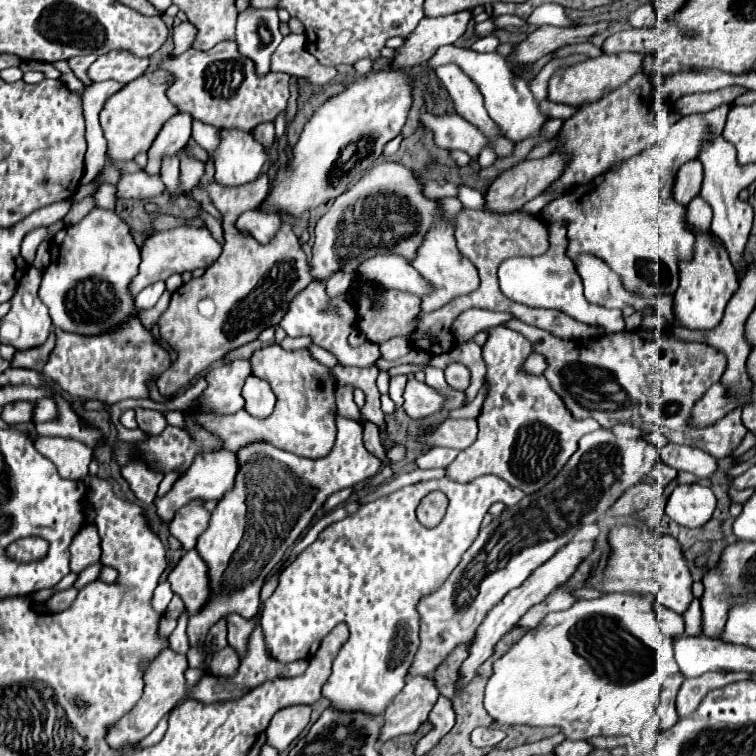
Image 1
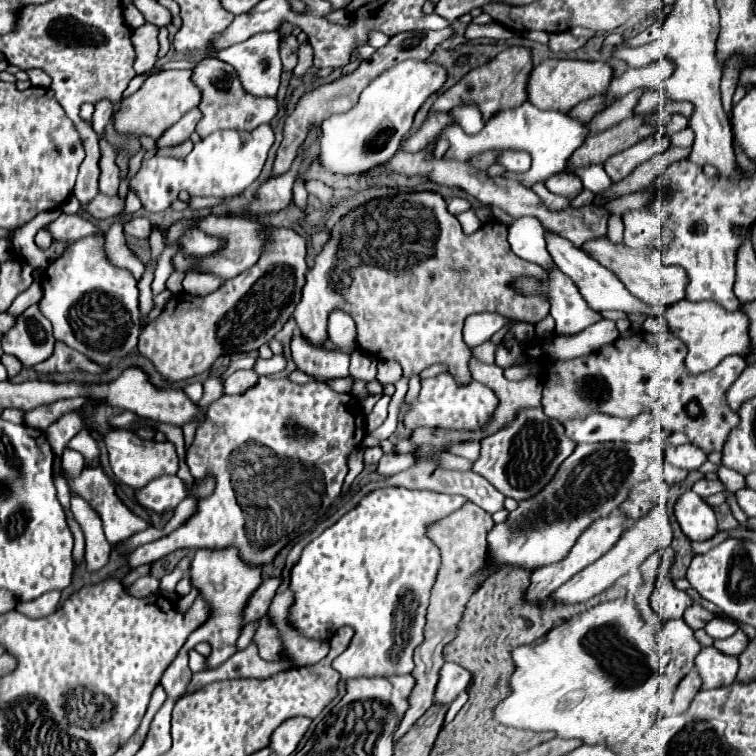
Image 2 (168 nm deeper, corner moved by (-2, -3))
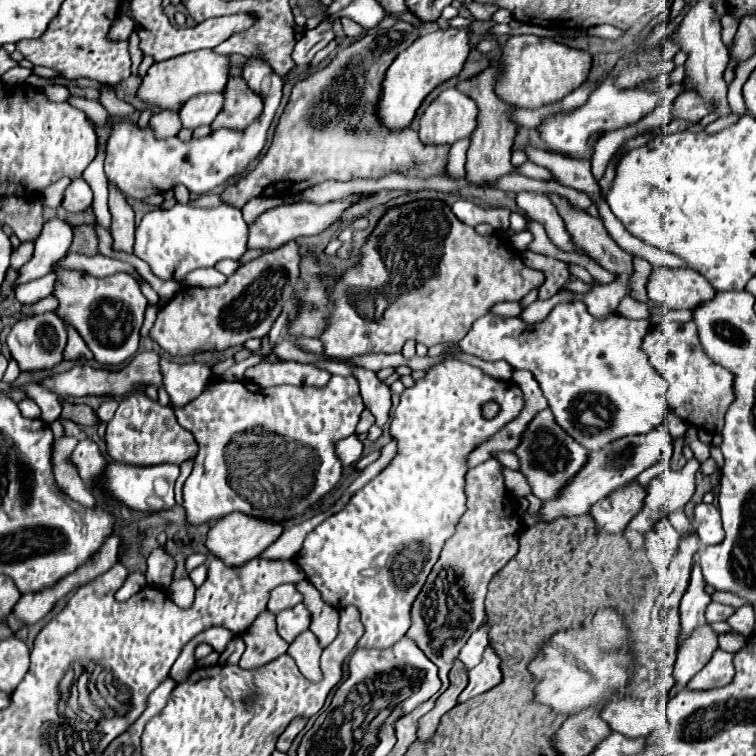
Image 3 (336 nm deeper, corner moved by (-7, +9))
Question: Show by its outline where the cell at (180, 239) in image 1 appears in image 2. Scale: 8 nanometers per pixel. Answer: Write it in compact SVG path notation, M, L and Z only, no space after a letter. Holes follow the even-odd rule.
M206 216L206 218L188 218L188 220L178 220L174 222L166 236L164 242L166 246L178 246L180 238L188 232L188 228L198 226L198 230L206 232L208 236L220 236L220 240L224 240L224 246L220 248L220 252L214 252L214 256L190 256L186 252L182 252L182 248L174 254L174 270L176 272L190 272L192 268L204 272L204 274L212 274L218 276L222 280L226 278L234 278L240 272L248 270L250 266L256 264L256 260L262 254L262 246L264 246L264 234L262 234L262 224L256 220L248 220L248 218L238 218L238 216Z

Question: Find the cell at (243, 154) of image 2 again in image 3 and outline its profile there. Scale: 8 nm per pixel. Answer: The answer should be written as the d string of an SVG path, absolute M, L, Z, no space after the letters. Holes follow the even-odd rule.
M249 58L243 68L243 78L263 98L263 112L255 120L255 124L247 126L245 130L237 132L211 132L205 138L191 138L189 142L179 140L177 136L159 140L155 138L151 126L139 128L129 120L113 122L107 144L105 144L105 176L113 182L123 194L131 198L145 198L149 194L161 194L175 184L185 184L193 194L205 194L215 186L221 186L231 176L241 174L263 150L267 140L267 130L275 116L275 110L281 102L281 88L283 80L277 76L267 62Z

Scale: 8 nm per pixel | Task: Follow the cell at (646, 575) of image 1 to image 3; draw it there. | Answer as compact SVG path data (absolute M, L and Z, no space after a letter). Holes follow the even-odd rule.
M711 602L711 604L707 606L705 616L707 616L707 622L709 622L709 624L713 624L713 622L723 622L723 620L727 620L733 612L735 612L735 608L733 608L733 606L725 606L725 604Z

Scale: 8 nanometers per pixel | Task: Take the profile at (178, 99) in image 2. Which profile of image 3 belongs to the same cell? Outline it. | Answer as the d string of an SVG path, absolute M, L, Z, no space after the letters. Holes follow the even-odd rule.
M203 48L153 64L147 76L143 78L143 84L139 88L139 98L145 100L149 106L161 110L179 110L189 98L197 94L223 92L227 78L229 78L229 56L217 54L213 48Z

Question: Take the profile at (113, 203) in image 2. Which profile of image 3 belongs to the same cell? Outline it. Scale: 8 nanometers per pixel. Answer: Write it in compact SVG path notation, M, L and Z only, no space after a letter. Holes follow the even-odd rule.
M75 178L75 180L71 180L71 184L65 190L61 206L67 212L83 212L83 210L91 208L91 202L93 202L93 192L91 192L89 184L83 178Z

